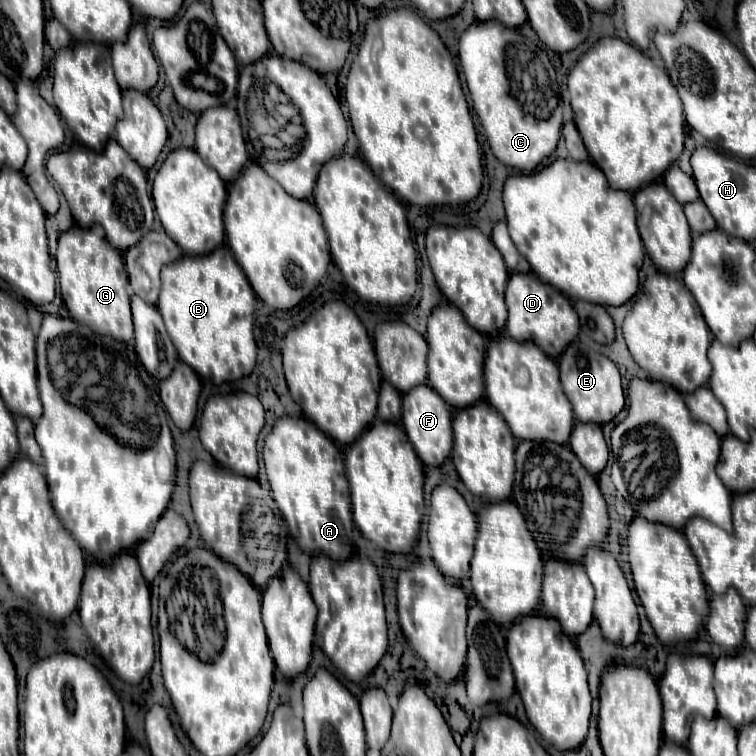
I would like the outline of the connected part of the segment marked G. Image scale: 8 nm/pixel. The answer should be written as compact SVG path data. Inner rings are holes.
M72 226L62 232L58 240L56 266L60 276L60 292L70 316L86 326L92 326L98 334L112 336L128 342L132 338L132 314L130 314L130 290L124 260L116 248L106 240L102 226Z

